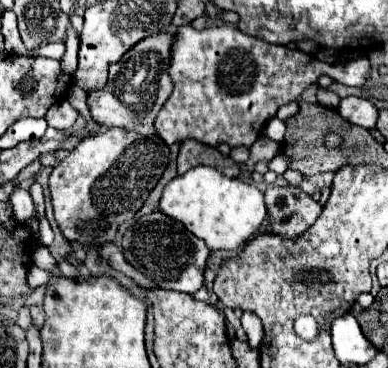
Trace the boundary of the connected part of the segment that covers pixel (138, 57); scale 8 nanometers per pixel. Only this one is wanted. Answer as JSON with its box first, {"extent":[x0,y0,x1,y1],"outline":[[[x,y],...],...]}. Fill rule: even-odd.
{"extent":[88,33,172,135],"outline":[[[158,33],[150,39],[142,39],[138,47],[132,47],[114,67],[110,67],[108,83],[100,91],[88,93],[88,107],[102,129],[122,127],[126,131],[136,131],[140,135],[154,135],[154,119],[166,99],[172,93],[172,83],[168,77],[168,59],[170,59],[170,33]]]}

